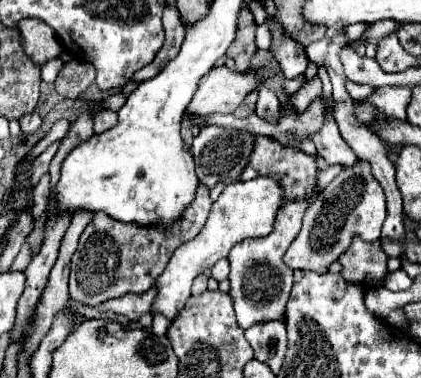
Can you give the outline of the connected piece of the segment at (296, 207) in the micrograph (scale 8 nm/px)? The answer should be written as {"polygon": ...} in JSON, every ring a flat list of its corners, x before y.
{"polygon":[[307,201,285,203,279,209,279,215,275,217,275,227,271,235,265,235,263,239,245,239,243,243,237,243,231,249,227,257,231,263,229,295,235,301,237,323,243,329,267,319,285,319,285,303,293,287,293,269,287,269,283,265,283,255,301,229,301,219,305,209,307,209]]}

